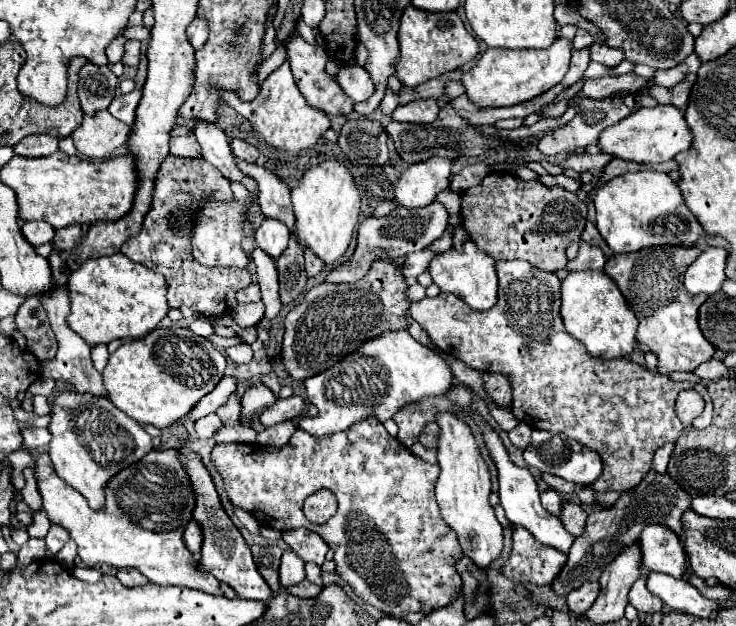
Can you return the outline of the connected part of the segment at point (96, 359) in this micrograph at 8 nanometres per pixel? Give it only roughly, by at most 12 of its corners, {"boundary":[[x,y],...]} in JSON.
{"boundary":[[97,346],[91,350],[93,366],[103,372],[107,366],[107,346]]}

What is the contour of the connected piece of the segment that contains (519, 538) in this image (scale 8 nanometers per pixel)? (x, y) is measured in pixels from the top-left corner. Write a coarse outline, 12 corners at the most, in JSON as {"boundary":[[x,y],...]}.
{"boundary":[[513,528],[503,576],[549,586],[567,556]]}

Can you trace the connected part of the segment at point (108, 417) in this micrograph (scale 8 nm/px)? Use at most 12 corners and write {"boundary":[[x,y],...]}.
{"boundary":[[63,392],[55,474],[105,508],[109,480],[153,450],[107,398]]}

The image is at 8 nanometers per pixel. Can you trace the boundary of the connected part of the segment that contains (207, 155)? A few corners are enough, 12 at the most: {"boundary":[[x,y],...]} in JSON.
{"boundary":[[195,124],[203,160],[229,182],[249,190],[243,236],[253,236],[249,210],[257,206],[257,182],[235,164],[229,138],[213,124]]}

